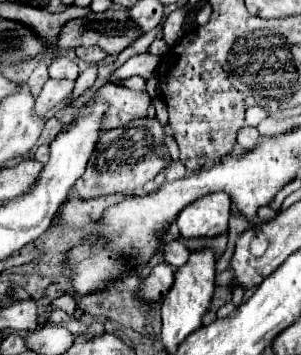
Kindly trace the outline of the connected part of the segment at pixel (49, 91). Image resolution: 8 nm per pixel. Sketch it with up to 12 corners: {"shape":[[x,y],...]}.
{"shape":[[48,80],[34,110],[44,116],[70,96],[70,80]]}

